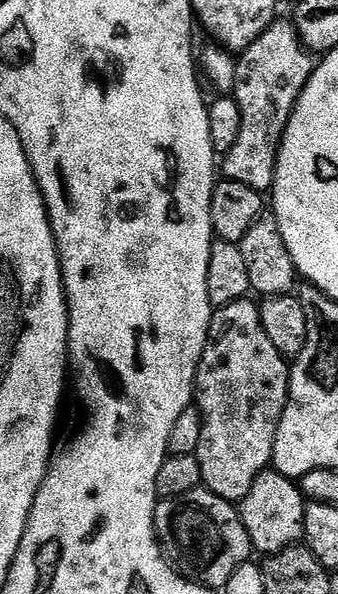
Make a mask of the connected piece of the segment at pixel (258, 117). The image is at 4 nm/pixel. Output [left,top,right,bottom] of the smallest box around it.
[221,20,316,192]

